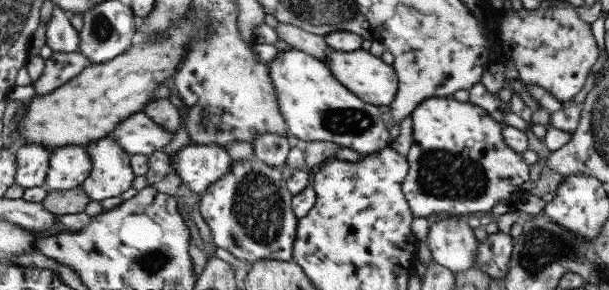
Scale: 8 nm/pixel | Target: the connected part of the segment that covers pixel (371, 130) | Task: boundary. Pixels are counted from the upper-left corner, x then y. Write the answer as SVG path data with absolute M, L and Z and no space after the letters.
M292 48L282 50L275 60L269 62L269 68L274 88L276 88L276 96L278 96L278 106L287 121L288 131L299 139L300 144L310 141L336 142L356 151L362 157L388 147L394 147L394 142L388 143L388 139L390 139L389 117L380 111L379 106L368 104L352 93L332 73L326 61L314 57L304 50Z

